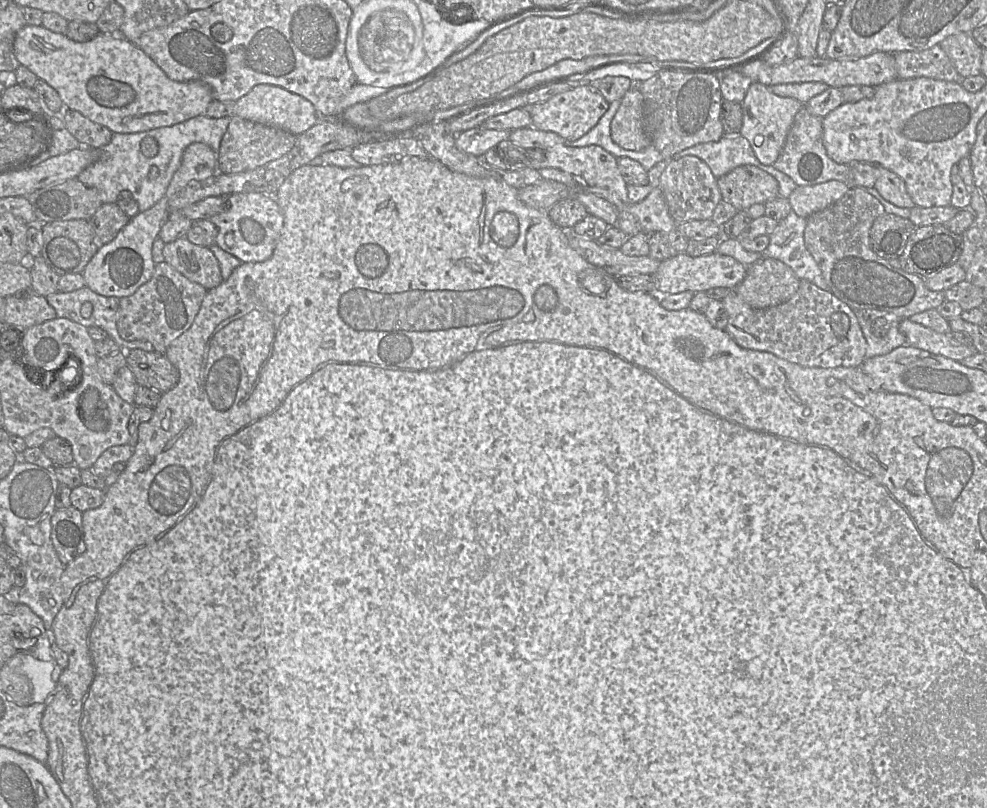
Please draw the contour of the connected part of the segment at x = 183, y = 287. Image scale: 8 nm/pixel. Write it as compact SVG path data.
M166 261L157 263L149 281L132 295L120 298L118 332L127 341L146 340L153 345L155 351L165 353L170 343L191 326L207 291Z

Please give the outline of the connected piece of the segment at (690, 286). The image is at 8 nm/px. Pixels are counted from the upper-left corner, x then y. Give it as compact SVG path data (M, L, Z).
M714 252L705 256L692 257L686 253L674 256L660 262L653 274L654 293L659 296L691 291L693 293L706 292L715 287L725 287L733 290L746 275L747 267L731 256Z

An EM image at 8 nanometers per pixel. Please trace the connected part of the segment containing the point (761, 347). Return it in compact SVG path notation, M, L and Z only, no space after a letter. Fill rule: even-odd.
M800 279L798 290L789 300L777 306L763 308L763 309L754 308L750 306L748 303L746 303L741 297L739 297L735 291L730 291L729 294L724 299L722 299L722 303L728 314L728 324L724 330L742 348L769 352L789 362L804 367L814 367L814 368L861 367L861 365L864 363L866 359L867 343L854 311L846 303L838 299L830 291L823 290L819 288L817 285L814 285L813 283L805 279Z

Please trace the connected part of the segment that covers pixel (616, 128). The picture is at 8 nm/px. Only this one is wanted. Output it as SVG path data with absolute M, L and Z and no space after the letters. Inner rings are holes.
M634 85L621 99L611 122L611 138L625 150L641 151L651 145L644 124L644 100Z

